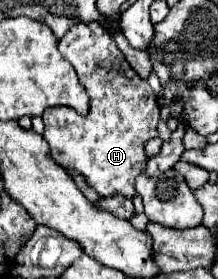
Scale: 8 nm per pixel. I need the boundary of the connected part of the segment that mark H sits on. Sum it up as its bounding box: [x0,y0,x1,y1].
[44,23,160,199]

